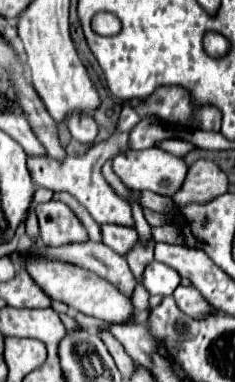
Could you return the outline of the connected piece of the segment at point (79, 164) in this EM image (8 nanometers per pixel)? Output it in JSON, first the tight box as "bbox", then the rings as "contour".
{"bbox":[27,134,133,224],"contour":[[[113,134],[109,140],[89,148],[87,154],[83,156],[67,156],[65,162],[57,162],[49,156],[27,156],[27,168],[29,168],[29,174],[31,174],[31,180],[33,184],[37,186],[45,186],[49,190],[61,190],[61,192],[69,192],[73,194],[81,206],[87,208],[87,212],[91,214],[91,218],[97,222],[97,224],[133,224],[133,216],[131,216],[131,208],[129,204],[119,198],[113,188],[105,182],[103,174],[101,174],[101,166],[107,158],[111,156],[117,156],[119,152],[123,152],[127,148],[127,134]]]}

